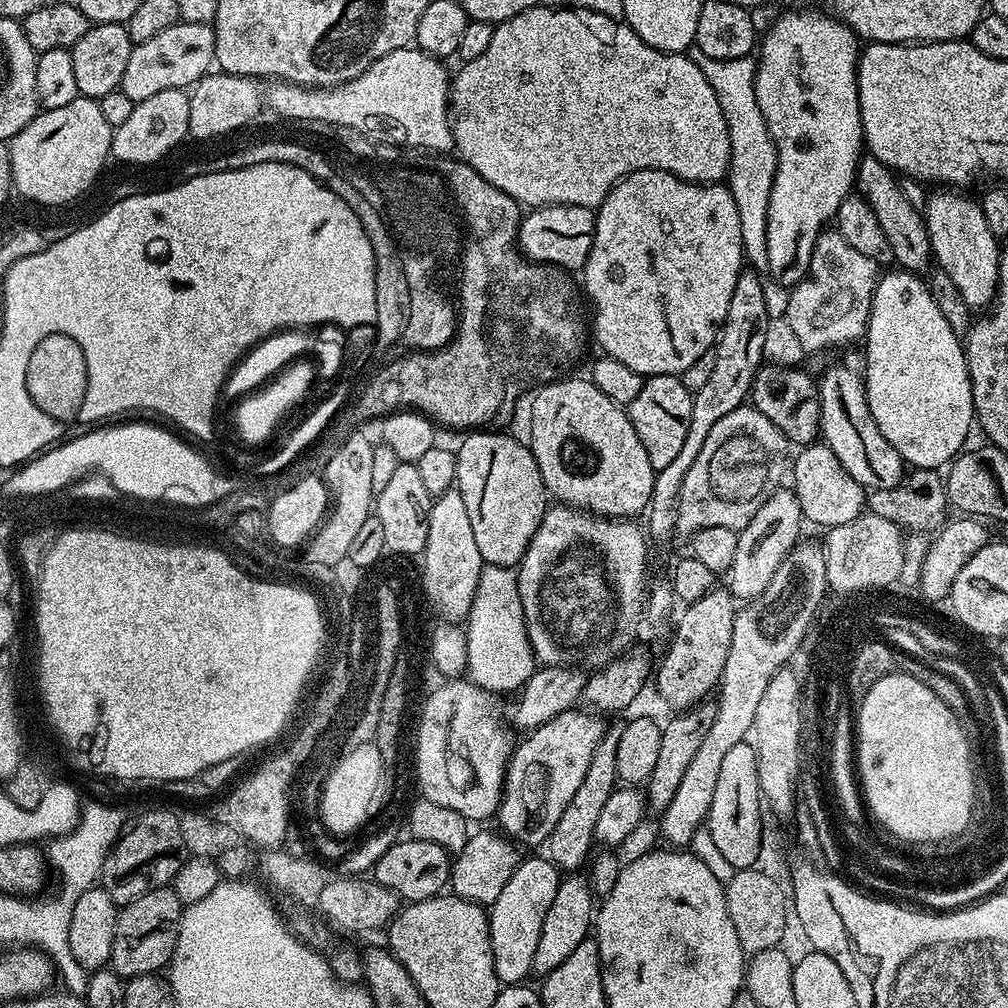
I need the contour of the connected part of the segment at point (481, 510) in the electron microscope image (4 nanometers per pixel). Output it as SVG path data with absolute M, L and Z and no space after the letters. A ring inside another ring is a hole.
M476 430L461 442L456 454L456 482L454 488L460 492L466 504L467 517L474 530L475 545L485 565L493 564L503 568L515 569L526 554L538 526L542 522L550 497L542 482L538 462L527 443L515 440L512 436L503 436L500 430Z

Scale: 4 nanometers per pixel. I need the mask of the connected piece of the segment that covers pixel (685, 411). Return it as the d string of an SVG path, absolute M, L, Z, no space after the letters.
M649 376L645 379L638 398L626 405L634 434L646 449L646 458L650 458L653 470L668 467L682 451L687 430L690 427L693 393L688 391L680 376Z

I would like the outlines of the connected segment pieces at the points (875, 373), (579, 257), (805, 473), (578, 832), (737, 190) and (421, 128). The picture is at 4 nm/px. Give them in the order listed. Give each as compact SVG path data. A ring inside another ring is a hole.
M895 271L888 272L885 276L883 273L877 279L872 295L866 339L863 341L864 389L870 414L874 422L878 422L878 430L882 430L886 442L898 450L905 465L913 469L939 469L956 459L965 447L964 439L967 438L968 431L974 428L968 360L964 356L961 337L956 336L954 330L950 330L950 322L942 318L942 310L938 310L938 302L934 302L927 283L915 272Z
M549 204L531 209L521 219L518 247L529 260L555 264L565 270L580 270L590 254L595 233L596 214L593 209L573 204Z
M823 442L806 444L797 452L800 453L797 456L795 453L790 464L790 484L798 498L801 517L807 523L809 520L810 523L817 524L821 530L842 526L846 522L854 522L854 518L858 518L865 511L866 489L857 480L850 478L850 474L846 474L846 466L842 466L842 462L838 462L838 458L834 458L834 450L830 450L827 444Z
M609 727L605 731L602 742L598 742L598 750L594 750L594 758L590 758L590 767L586 769L586 778L582 778L582 786L578 786L574 798L562 810L562 818L558 818L558 826L548 835L546 841L547 859L552 865L560 869L561 873L572 874L589 863L588 851L594 848L596 827L598 818L602 815L602 806L606 806L606 798L615 792L618 787L615 762L617 761L617 749L621 729Z
M699 50L691 53L692 61L706 74L706 82L714 86L714 94L718 94L718 106L722 106L722 114L726 114L726 126L730 130L730 166L726 177L726 186L734 198L734 206L738 206L738 222L742 222L742 246L745 261L753 269L764 270L768 267L770 247L767 244L767 222L770 210L770 192L774 186L776 173L776 147L766 126L766 118L759 109L758 94L754 94L756 85L756 60L752 56L742 58L710 58L710 54L702 54Z
M399 48L378 58L378 62L358 74L358 78L336 88L303 88L300 84L273 83L269 92L267 89L266 104L288 120L317 120L320 126L336 125L358 130L372 141L405 149L429 148L426 150L432 154L448 154L454 148L450 123L450 72L440 64L443 63L437 57L426 54L421 48Z

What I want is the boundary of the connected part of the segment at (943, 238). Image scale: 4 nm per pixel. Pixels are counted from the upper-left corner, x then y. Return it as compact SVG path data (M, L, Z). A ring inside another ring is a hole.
M960 190L936 191L940 192L933 191L929 195L926 209L935 263L942 266L950 278L954 278L954 286L962 290L962 298L969 309L991 305L998 286L1001 245L990 234L990 226L975 199L967 200Z

